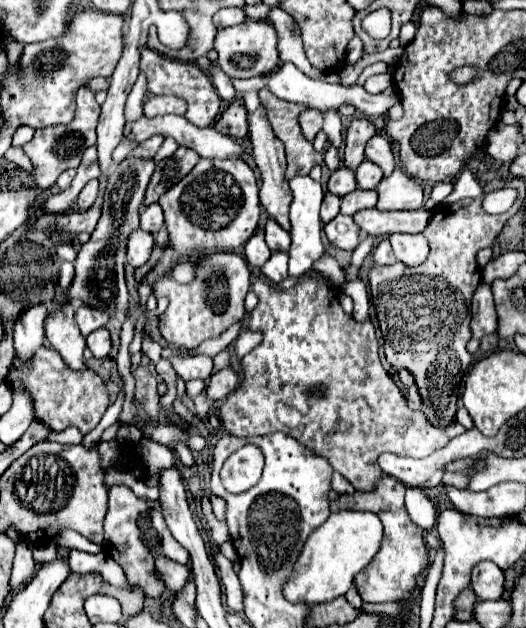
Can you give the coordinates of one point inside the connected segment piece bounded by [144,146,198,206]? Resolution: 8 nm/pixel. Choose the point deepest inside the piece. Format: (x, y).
(170, 170)

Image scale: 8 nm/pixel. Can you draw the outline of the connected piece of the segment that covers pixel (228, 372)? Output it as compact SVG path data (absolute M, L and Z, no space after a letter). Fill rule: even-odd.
M224 368L210 376L204 394L208 396L208 400L218 402L224 400L236 388L236 384L238 384L238 374L232 368Z

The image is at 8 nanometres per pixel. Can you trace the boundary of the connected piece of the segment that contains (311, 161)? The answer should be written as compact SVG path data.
M268 88L260 90L260 100L268 110L268 120L272 122L272 128L276 136L286 146L286 180L292 176L306 176L314 164L322 162L322 152L316 152L312 142L304 138L302 128L298 124L298 116L308 108L304 104L292 104L284 102L268 92Z

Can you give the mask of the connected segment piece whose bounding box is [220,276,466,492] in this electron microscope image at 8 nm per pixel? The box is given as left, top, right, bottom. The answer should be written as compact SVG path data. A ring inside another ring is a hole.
M300 276L300 284L286 292L272 290L262 280L256 280L252 290L260 302L250 312L246 328L262 332L262 342L242 358L242 384L220 406L220 422L232 436L248 438L284 432L308 450L324 456L358 492L366 492L376 488L380 480L376 462L380 454L392 452L408 458L426 458L466 430L460 422L454 422L446 430L434 428L424 412L406 406L404 394L380 362L370 318L356 322L354 316L346 314L338 302L338 288L326 276L320 276L320 280L304 280ZM314 390L322 392L322 396L316 396Z

